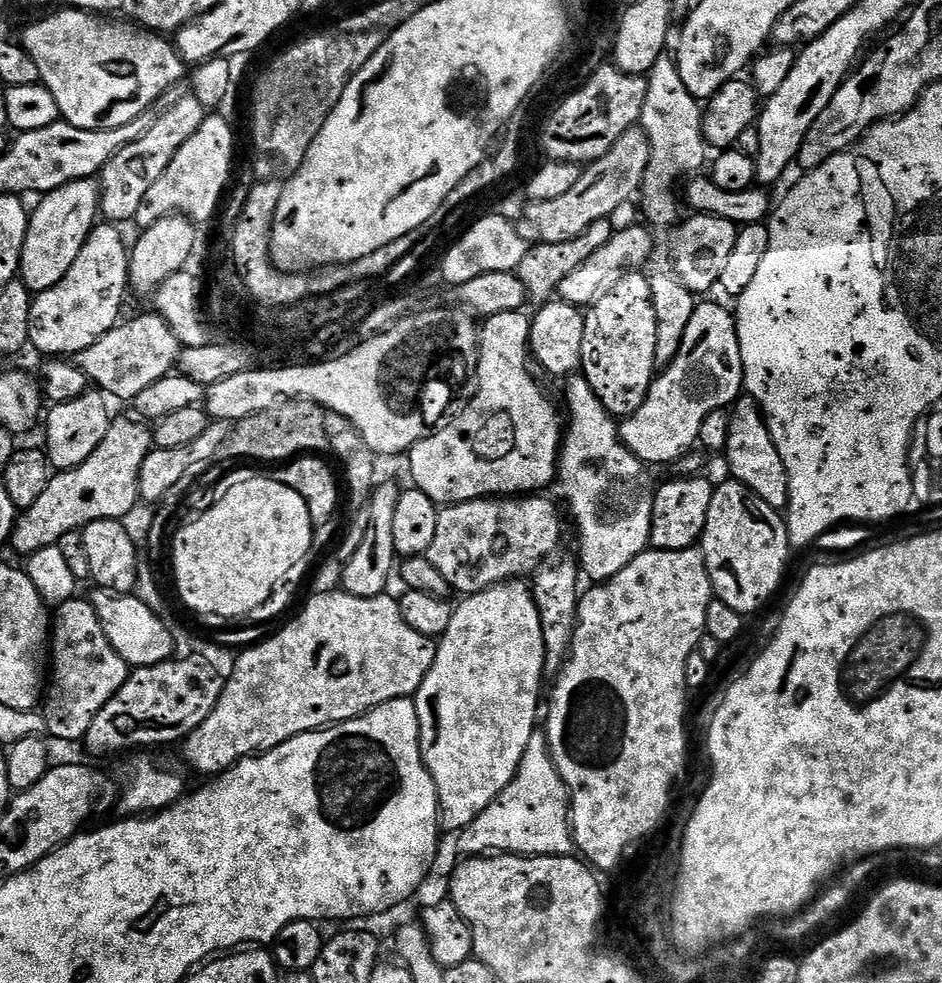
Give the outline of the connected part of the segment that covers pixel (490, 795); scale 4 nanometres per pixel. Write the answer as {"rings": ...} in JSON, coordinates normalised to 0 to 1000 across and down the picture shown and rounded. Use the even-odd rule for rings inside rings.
{"rings":[[[549,588],[534,594],[527,594],[511,602],[494,605],[489,610],[493,611],[483,615],[478,629],[478,637],[473,637],[473,645],[466,648],[461,673],[439,709],[439,715],[444,722],[444,739],[446,740],[446,766],[450,772],[452,783],[456,785],[456,791],[461,791],[461,800],[465,804],[470,841],[472,843],[484,842],[483,844],[490,844],[496,838],[503,836],[503,832],[507,832],[507,828],[512,828],[512,824],[516,824],[516,820],[520,820],[520,816],[524,816],[524,812],[529,812],[529,808],[533,808],[533,804],[537,804],[537,800],[541,800],[541,796],[548,790],[550,779],[558,767],[558,755],[563,755],[566,745],[570,744],[571,741],[569,723],[572,720],[574,723],[575,720],[573,695],[579,695],[580,692],[575,633],[571,629],[571,616],[565,607],[565,599],[555,589]]]}

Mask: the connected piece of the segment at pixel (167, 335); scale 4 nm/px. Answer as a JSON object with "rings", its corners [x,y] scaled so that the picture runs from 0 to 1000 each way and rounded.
{"rings":[[[160,320],[133,325],[108,340],[100,352],[91,352],[91,356],[83,360],[85,374],[107,400],[116,404],[119,402],[123,407],[143,408],[144,403],[155,397],[155,393],[163,393],[168,385],[179,381],[188,371],[193,357],[192,350],[187,347],[186,340],[170,320]]]}

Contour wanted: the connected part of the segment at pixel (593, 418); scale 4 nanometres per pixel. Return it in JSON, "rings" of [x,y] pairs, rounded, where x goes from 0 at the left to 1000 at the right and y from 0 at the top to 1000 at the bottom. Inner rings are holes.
{"rings":[[[608,380],[598,388],[599,391],[599,411],[603,414],[603,427],[601,423],[601,438],[597,444],[597,451],[594,453],[594,462],[592,465],[592,475],[590,477],[590,488],[592,493],[594,492],[594,505],[600,509],[614,537],[614,545],[616,547],[616,566],[614,565],[614,574],[617,579],[617,583],[624,589],[628,590],[627,593],[644,593],[650,590],[652,584],[658,583],[665,578],[677,566],[677,564],[685,562],[691,554],[692,546],[692,502],[694,499],[694,492],[691,492],[686,485],[679,484],[686,479],[686,473],[684,469],[677,467],[667,455],[658,449],[658,431],[655,424],[650,423],[628,397],[626,397],[626,391],[618,386],[615,381]],[[643,513],[673,513],[670,517],[663,519],[656,525],[656,529],[652,529],[648,524],[641,523],[643,519]]]}

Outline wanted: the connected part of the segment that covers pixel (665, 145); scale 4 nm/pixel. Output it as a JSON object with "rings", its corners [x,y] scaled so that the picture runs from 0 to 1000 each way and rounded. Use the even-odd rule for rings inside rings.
{"rings":[[[702,55],[686,75],[684,103],[677,126],[684,131],[690,151],[690,163],[677,196],[678,202],[684,202],[682,220],[689,224],[687,227],[693,233],[709,232],[713,227],[719,227],[718,219],[722,216],[713,190],[718,183],[725,184],[742,176],[746,172],[743,170],[747,167],[747,155],[749,156],[744,103],[738,102],[732,92],[728,92],[724,75],[720,75],[720,67],[712,56]]]}

